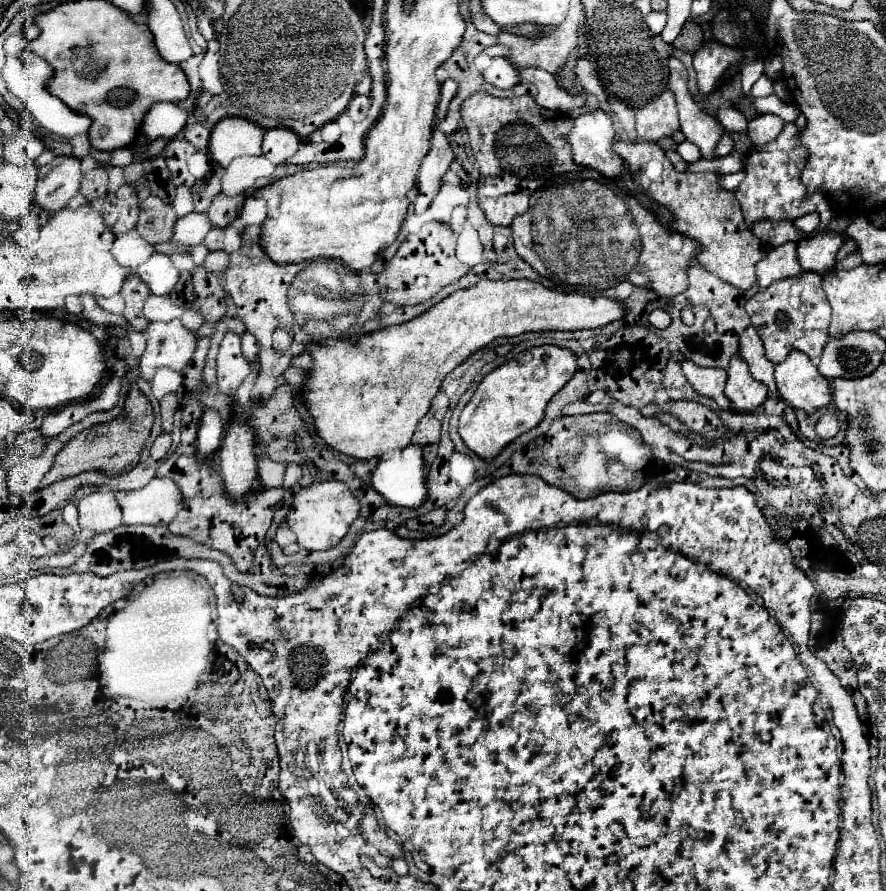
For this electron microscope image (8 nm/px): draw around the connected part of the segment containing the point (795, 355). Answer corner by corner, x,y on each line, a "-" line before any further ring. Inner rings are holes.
791,350
787,360
775,366
775,384
787,404
807,414
831,402
827,378
821,376
807,354
799,350

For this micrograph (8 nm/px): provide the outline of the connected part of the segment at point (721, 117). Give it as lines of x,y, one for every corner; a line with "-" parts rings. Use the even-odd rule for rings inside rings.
721,106
719,112
717,112
717,120
723,124
725,130
739,130
739,132
747,130
745,116
731,106

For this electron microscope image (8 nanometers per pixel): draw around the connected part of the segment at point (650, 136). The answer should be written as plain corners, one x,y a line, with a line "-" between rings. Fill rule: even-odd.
665,88
655,100
637,110
637,136
639,140
657,142
673,136
679,130
677,102
669,88

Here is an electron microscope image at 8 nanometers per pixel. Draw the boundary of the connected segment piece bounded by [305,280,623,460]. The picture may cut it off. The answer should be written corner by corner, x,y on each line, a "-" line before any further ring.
497,280
479,282
471,288
457,290
443,302
429,308
411,322
375,330
359,342
337,342
335,346
309,346
313,368
305,386
305,404
315,418
319,436
337,452
367,460
379,458
387,450
401,450
411,442
417,422
427,414
443,378
473,352
491,344
501,336
517,336
523,332
543,330
585,330
601,328
613,320
623,318
619,302
609,298
589,298
581,294
559,294
547,290
533,280

